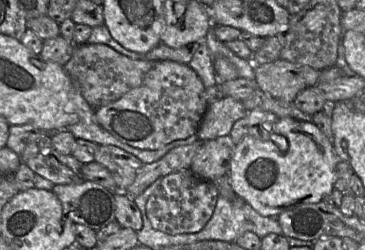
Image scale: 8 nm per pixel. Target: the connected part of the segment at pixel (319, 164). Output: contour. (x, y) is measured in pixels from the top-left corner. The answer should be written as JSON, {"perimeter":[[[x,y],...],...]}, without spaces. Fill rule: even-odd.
{"perimeter":[[[281,117],[273,131],[286,139],[287,150],[282,151],[273,140],[246,136],[234,147],[229,177],[238,197],[259,214],[276,218],[302,203],[318,203],[332,192],[338,155],[331,141],[310,121]]]}

